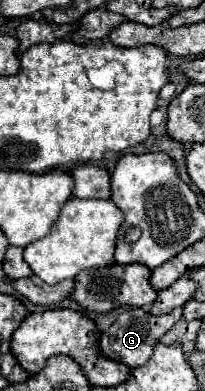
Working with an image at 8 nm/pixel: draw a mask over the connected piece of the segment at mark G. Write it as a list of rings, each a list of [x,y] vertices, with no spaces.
[[[129,308],[125,310],[123,314],[117,316],[117,320],[101,334],[101,340],[99,340],[99,346],[101,346],[101,352],[115,360],[115,362],[121,362],[129,368],[137,368],[137,366],[143,366],[151,352],[153,352],[153,346],[159,342],[159,338],[181,318],[181,308],[173,308],[169,314],[165,316],[151,316],[149,312],[141,310],[141,308]]]

